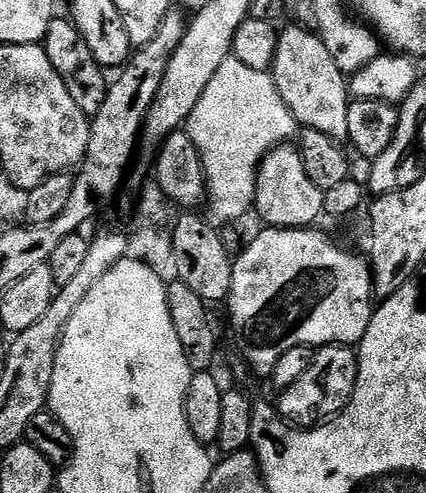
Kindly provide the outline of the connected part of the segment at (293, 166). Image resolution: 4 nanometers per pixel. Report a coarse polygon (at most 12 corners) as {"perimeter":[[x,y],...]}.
{"perimeter":[[292,143],[257,170],[255,212],[274,228],[308,228],[325,193]]}

